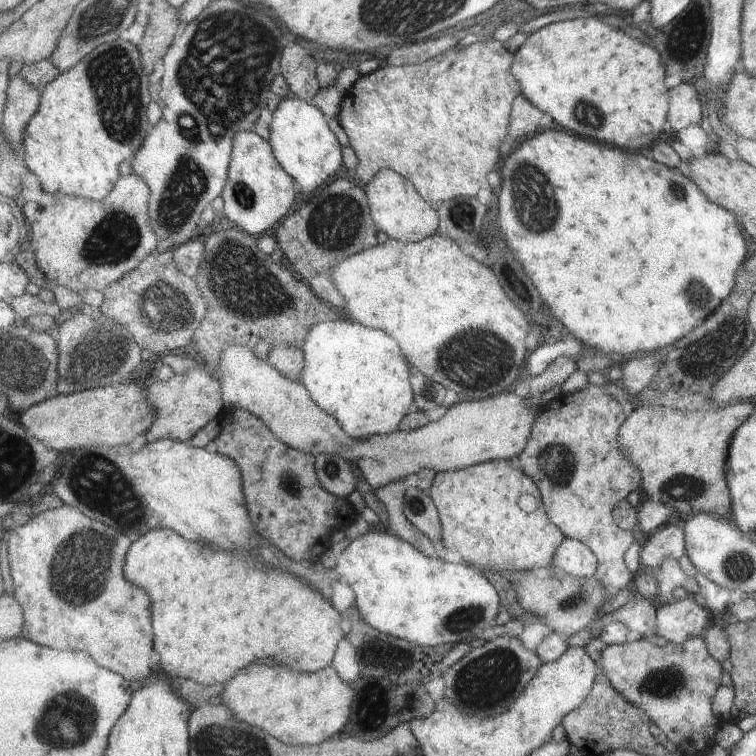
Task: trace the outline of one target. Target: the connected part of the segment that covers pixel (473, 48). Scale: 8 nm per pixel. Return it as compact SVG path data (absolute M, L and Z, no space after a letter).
M492 38L488 41L479 41L466 47L460 47L459 49L451 48L449 52L445 52L445 54L441 54L441 56L429 60L429 62L417 64L417 66L405 65L394 67L393 65L380 65L372 73L363 75L352 86L352 89L346 92L341 101L338 118L340 126L349 138L350 146L358 158L355 172L361 180L361 184L371 182L375 178L375 174L379 172L379 168L381 170L395 168L399 174L402 174L405 178L409 178L413 182L413 186L417 186L417 190L421 190L421 196L427 202L445 202L445 200L451 200L451 198L457 198L457 196L477 196L481 190L491 188L487 174L491 174L493 168L495 168L495 164L499 162L499 148L501 148L501 144L507 140L510 134L511 106L513 106L515 98L520 95L520 85L516 81L516 78L513 78L512 64L513 53L505 50L502 42Z

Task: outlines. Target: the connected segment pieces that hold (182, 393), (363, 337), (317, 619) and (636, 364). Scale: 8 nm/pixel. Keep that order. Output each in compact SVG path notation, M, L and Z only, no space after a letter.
M198 365L185 373L175 373L166 381L151 379L148 390L148 398L156 411L156 421L147 432L149 442L173 439L189 443L213 419L221 420L226 410L222 384L206 366Z
M350 317L317 323L308 330L302 350L306 363L300 382L308 387L313 400L329 415L333 415L354 439L397 432L404 418L419 410L412 387L412 374L409 372L411 366L397 340L387 332L365 328Z
M157 530L151 532L147 536L143 536L141 540L137 540L131 550L129 550L129 566L125 568L125 578L129 578L129 582L137 584L139 588L147 591L147 594L152 598L152 613L154 624L154 650L160 656L159 664L163 670L169 672L170 675L178 676L180 679L193 679L204 685L218 685L219 683L228 683L239 670L253 665L257 660L263 658L273 658L277 664L292 667L302 673L314 673L318 670L327 668L333 662L337 644L343 640L345 633L342 627L343 616L335 610L335 606L331 604L329 599L323 598L319 592L315 592L313 588L309 588L307 584L303 584L301 580L297 580L290 572L281 572L285 570L283 567L273 562L265 562L271 564L269 566L259 566L255 562L251 562L249 558L237 554L225 554L221 550L213 550L201 542L189 542L185 538L181 538L177 532L173 530Z
M659 350L657 354L651 354L651 356L629 357L628 361L621 364L622 388L630 395L649 388L652 385L657 369L664 361L665 355L665 350Z

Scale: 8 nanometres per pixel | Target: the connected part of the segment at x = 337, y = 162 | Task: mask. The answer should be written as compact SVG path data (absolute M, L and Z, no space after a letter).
M293 94L282 99L273 112L269 144L283 170L296 180L298 189L305 194L313 194L317 188L331 182L343 166L341 142L327 126L328 121L319 108Z

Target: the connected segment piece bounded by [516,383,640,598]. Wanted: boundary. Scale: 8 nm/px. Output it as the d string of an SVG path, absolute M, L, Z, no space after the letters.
M587 384L575 393L562 395L546 403L539 409L533 421L527 444L517 457L517 468L527 478L537 482L537 490L543 499L544 510L548 518L560 529L560 533L568 539L582 542L596 558L596 569L593 574L611 598L619 590L623 590L633 574L625 566L623 555L635 540L636 533L619 528L612 519L613 507L625 499L629 492L638 492L640 478L638 470L626 460L619 450L616 438L625 415L621 405L601 385Z

